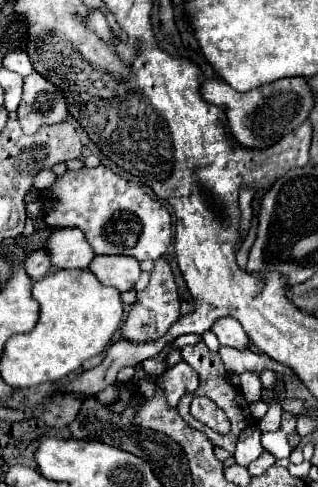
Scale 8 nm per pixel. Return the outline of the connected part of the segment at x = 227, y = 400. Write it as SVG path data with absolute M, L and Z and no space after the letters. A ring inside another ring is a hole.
M199 341L197 345L191 345L191 347L183 347L183 349L181 349L181 357L183 357L183 361L185 361L189 367L193 367L193 371L199 375L199 387L197 387L193 393L187 393L187 395L183 395L183 397L179 399L179 405L177 405L179 415L183 417L183 421L185 421L189 427L193 427L193 429L197 429L197 431L203 431L203 433L211 439L211 443L213 443L215 447L223 447L225 451L231 453L231 449L235 447L235 441L237 441L239 433L241 433L245 427L251 427L251 425L255 423L255 417L249 413L249 405L247 405L243 393L241 393L239 389L235 389L235 385L227 379L225 369L219 365L219 353L209 351L209 349L203 345L203 341ZM193 397L209 397L217 407L221 407L221 409L225 411L225 415L229 417L229 421L231 421L231 433L229 433L229 435L219 435L219 433L215 433L213 429L209 429L209 427L205 427L203 423L199 423L199 421L189 413L189 405L191 405L191 399L193 399Z

